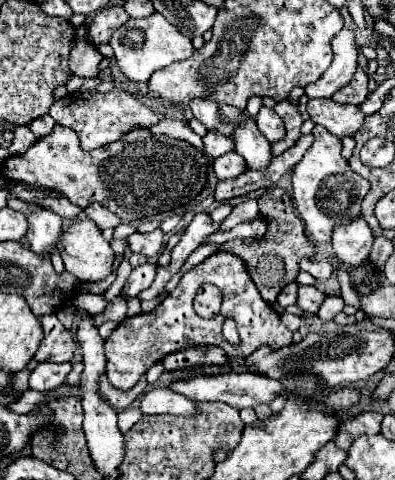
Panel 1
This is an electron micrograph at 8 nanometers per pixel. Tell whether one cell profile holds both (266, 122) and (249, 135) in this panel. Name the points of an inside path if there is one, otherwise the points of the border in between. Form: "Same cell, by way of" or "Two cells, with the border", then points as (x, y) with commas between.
Two cells, with the border (255, 118), (259, 132), (261, 132), (261, 134), (263, 134), (263, 136), (265, 136), (265, 138), (271, 143)

